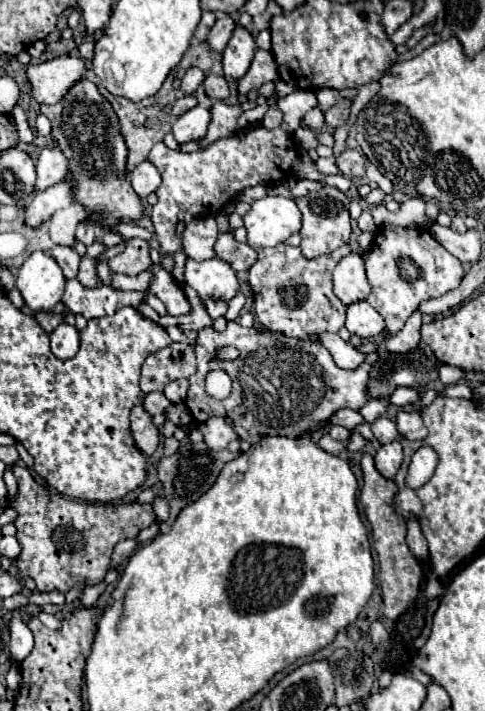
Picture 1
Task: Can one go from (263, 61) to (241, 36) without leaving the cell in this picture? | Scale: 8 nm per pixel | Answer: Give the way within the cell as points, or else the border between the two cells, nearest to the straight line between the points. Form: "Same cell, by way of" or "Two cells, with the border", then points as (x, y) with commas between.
Two cells, with the border (238, 82), (245, 76), (245, 73), (247, 73), (247, 71), (249, 70), (255, 51), (258, 48)

